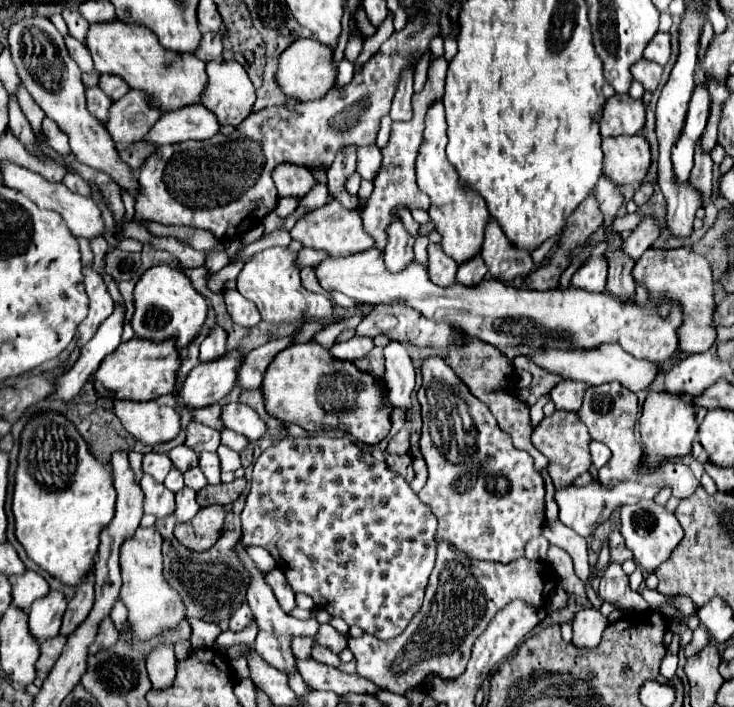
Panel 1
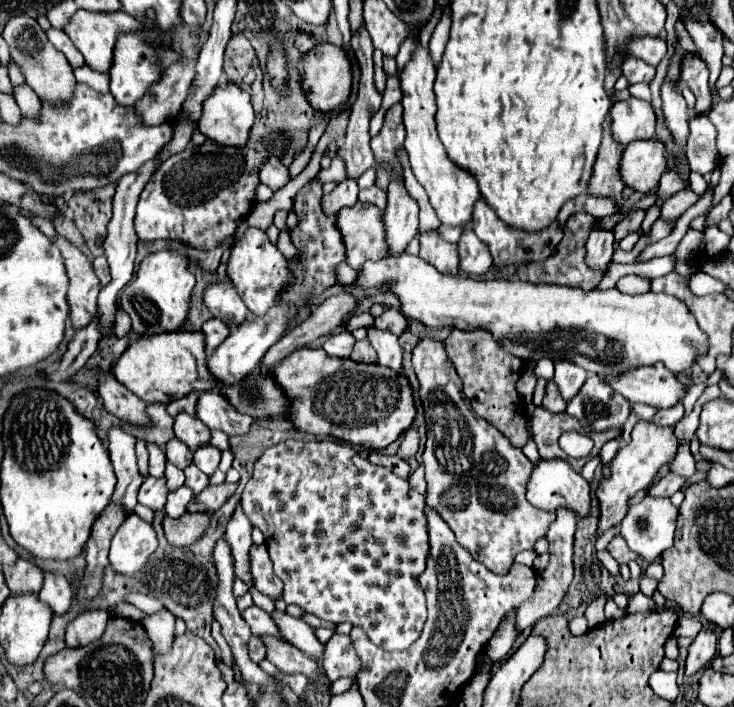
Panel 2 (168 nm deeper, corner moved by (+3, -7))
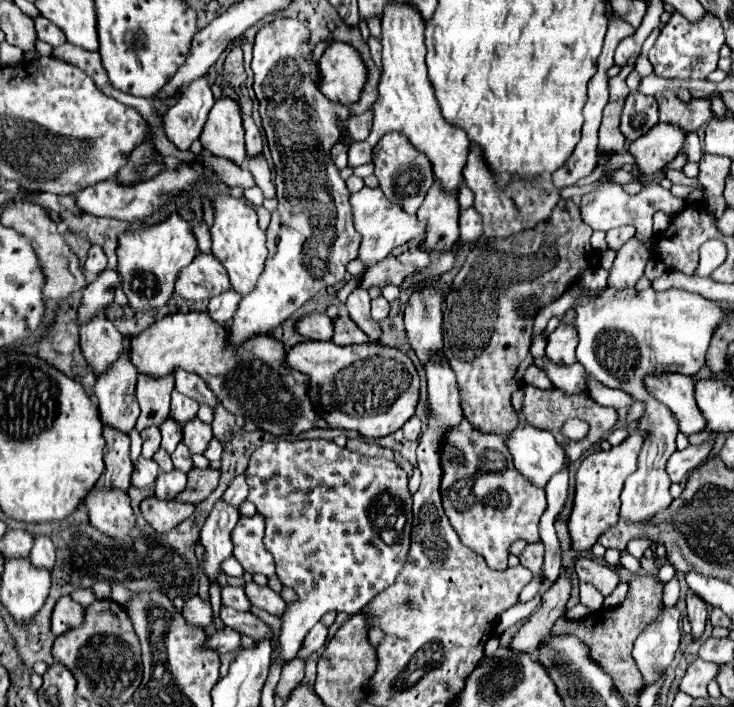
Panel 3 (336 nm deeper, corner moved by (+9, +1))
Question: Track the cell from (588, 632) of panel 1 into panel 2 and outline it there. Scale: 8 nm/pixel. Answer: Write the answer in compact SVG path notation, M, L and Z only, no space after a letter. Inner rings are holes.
M599 596L599 598L595 598L595 600L587 606L585 618L587 618L587 622L589 622L589 628L597 628L599 624L607 622L607 618L605 618L605 614L603 614L605 602L607 602L607 596Z

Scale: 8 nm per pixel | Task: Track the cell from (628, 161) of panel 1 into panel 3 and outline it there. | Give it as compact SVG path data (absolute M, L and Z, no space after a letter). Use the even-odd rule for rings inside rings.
M657 124L631 144L631 154L643 176L661 172L675 156L683 152L687 132L677 124Z

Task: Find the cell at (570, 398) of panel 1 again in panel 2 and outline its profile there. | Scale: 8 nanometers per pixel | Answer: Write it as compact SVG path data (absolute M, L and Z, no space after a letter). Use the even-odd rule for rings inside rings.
M561 360L561 362L555 362L555 378L553 380L555 380L555 384L557 384L563 400L567 402L585 384L587 372L583 372L583 368L579 368L579 366L571 364L571 362Z

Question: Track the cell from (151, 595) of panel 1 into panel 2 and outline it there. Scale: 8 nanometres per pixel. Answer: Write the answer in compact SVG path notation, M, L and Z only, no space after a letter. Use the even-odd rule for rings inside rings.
M131 514L111 538L109 562L115 572L123 576L133 576L135 572L139 572L139 568L143 568L143 564L147 564L155 548L157 534L153 526Z

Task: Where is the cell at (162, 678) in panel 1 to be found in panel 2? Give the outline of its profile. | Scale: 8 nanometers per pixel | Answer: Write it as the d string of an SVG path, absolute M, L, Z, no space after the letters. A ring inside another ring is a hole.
M159 612L141 622L153 642L153 656L159 656L167 650L171 650L171 644L175 640L175 618L169 612Z

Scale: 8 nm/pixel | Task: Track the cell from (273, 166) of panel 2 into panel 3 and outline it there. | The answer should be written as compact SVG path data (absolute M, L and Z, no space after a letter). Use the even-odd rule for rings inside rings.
M243 114L243 128L245 128L245 146L247 146L247 156L255 156L263 152L263 140L261 140L261 132L255 126L253 118Z

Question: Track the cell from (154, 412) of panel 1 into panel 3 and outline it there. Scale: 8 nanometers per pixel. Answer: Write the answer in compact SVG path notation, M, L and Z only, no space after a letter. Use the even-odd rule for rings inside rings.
M105 310L93 316L89 322L79 326L81 336L81 350L83 356L93 366L95 374L101 374L107 370L111 362L117 360L117 356L123 350L123 336L113 326L113 322L107 318Z

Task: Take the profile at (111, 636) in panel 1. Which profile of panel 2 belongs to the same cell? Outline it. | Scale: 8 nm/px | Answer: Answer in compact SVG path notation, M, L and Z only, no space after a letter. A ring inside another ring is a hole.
M87 610L81 616L77 616L65 634L65 644L69 648L81 648L93 642L99 642L105 634L109 614L105 610Z

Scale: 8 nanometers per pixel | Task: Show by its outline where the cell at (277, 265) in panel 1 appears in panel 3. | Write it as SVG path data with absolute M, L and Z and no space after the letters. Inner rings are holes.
M217 194L213 200L213 226L211 232L211 254L225 266L231 286L239 294L249 294L261 272L263 264L267 260L267 246L265 246L265 232L257 226L257 214L253 208L249 208L241 198L233 198L229 194Z

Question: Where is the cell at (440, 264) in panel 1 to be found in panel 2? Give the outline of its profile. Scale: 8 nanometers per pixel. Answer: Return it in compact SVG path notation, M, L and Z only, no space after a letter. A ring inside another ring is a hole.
M421 232L419 240L421 240L419 256L425 262L439 268L439 272L443 272L443 274L457 274L459 272L457 244L445 242L437 232L427 232L427 234Z

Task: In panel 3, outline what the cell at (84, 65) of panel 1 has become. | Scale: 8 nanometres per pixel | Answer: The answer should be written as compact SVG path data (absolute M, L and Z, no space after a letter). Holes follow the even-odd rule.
M35 16L33 22L35 22L35 28L37 28L37 38L39 40L51 44L53 48L65 44L65 34L55 24L51 24L49 20L45 20L43 16Z

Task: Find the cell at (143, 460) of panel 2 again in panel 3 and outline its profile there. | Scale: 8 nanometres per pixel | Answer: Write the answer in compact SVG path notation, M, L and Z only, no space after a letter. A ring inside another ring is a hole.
M139 374L137 378L137 402L141 414L137 418L135 428L141 432L149 426L159 426L169 416L169 400L171 390L175 388L173 376L149 376Z

